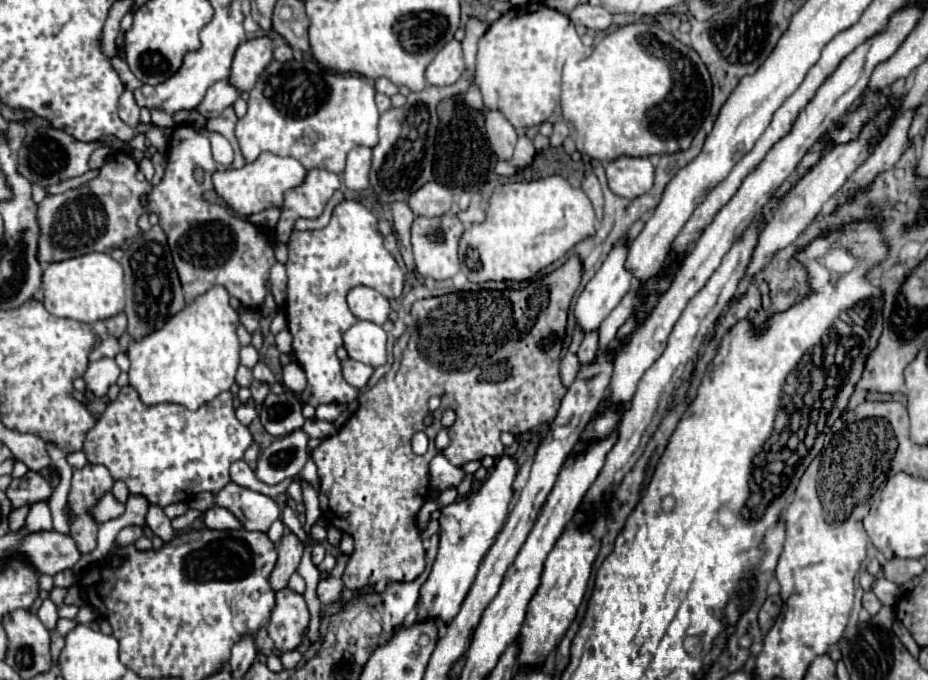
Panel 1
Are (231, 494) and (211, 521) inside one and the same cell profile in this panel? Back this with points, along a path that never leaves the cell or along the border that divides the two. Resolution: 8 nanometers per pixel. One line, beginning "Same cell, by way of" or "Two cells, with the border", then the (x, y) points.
Two cells, with the border (202, 513), (205, 513), (210, 507), (225, 507), (239, 520), (242, 527)

